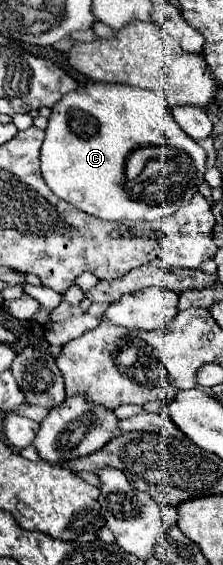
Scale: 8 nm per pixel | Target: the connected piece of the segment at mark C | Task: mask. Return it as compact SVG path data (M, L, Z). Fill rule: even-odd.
M91 83L91 85L85 85L85 87L79 87L75 89L73 93L67 93L61 101L57 101L53 107L51 107L51 117L49 117L49 123L47 123L47 129L45 129L45 141L43 141L43 147L41 147L41 173L43 173L43 179L45 183L49 185L49 189L65 199L69 205L93 215L93 217L99 217L99 219L105 219L105 221L127 221L127 219L137 219L137 221L157 221L157 219L163 219L171 213L175 213L179 207L187 205L191 201L191 197L197 193L197 187L203 183L203 173L205 173L205 151L199 143L191 141L189 135L185 135L181 131L181 127L177 127L177 123L173 121L173 115L169 111L169 107L165 105L165 101L161 97L157 97L153 91L149 89L139 89L139 87L125 87L125 85L113 85L113 83ZM137 151L143 151L143 159L145 159L145 165L141 169L141 173L137 175Z

